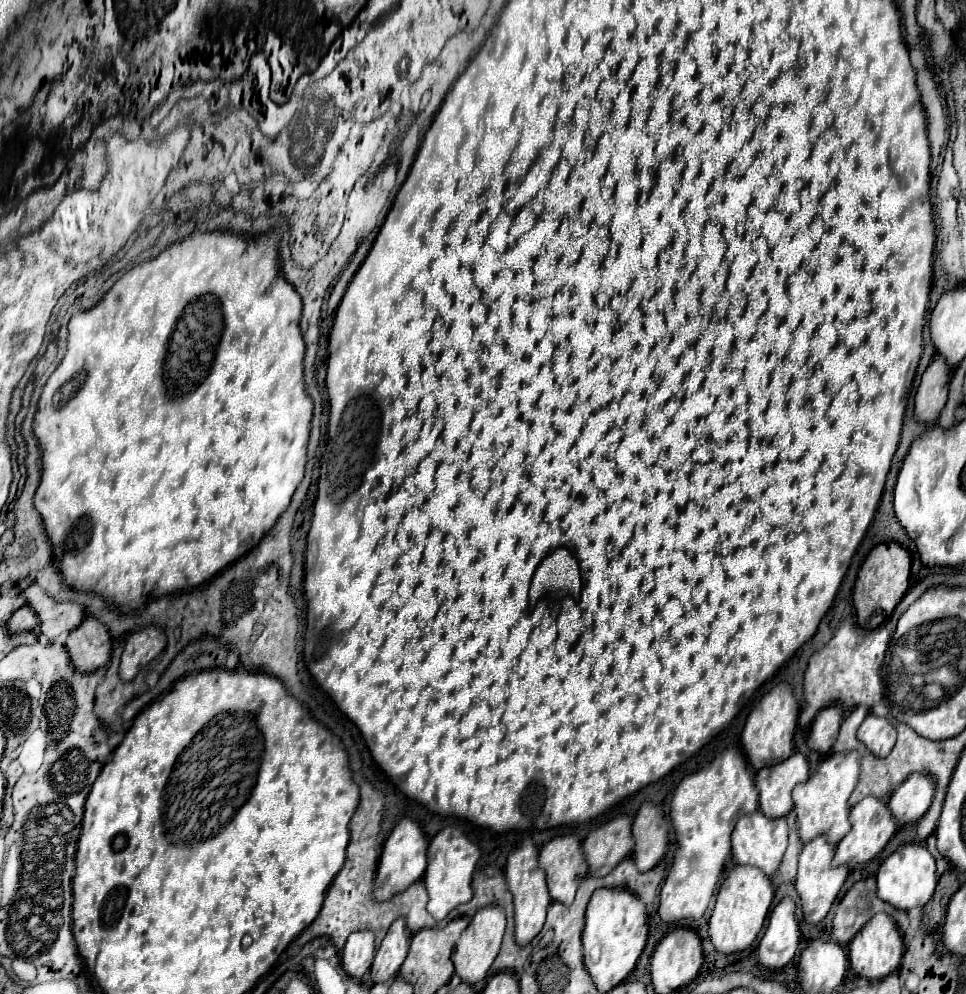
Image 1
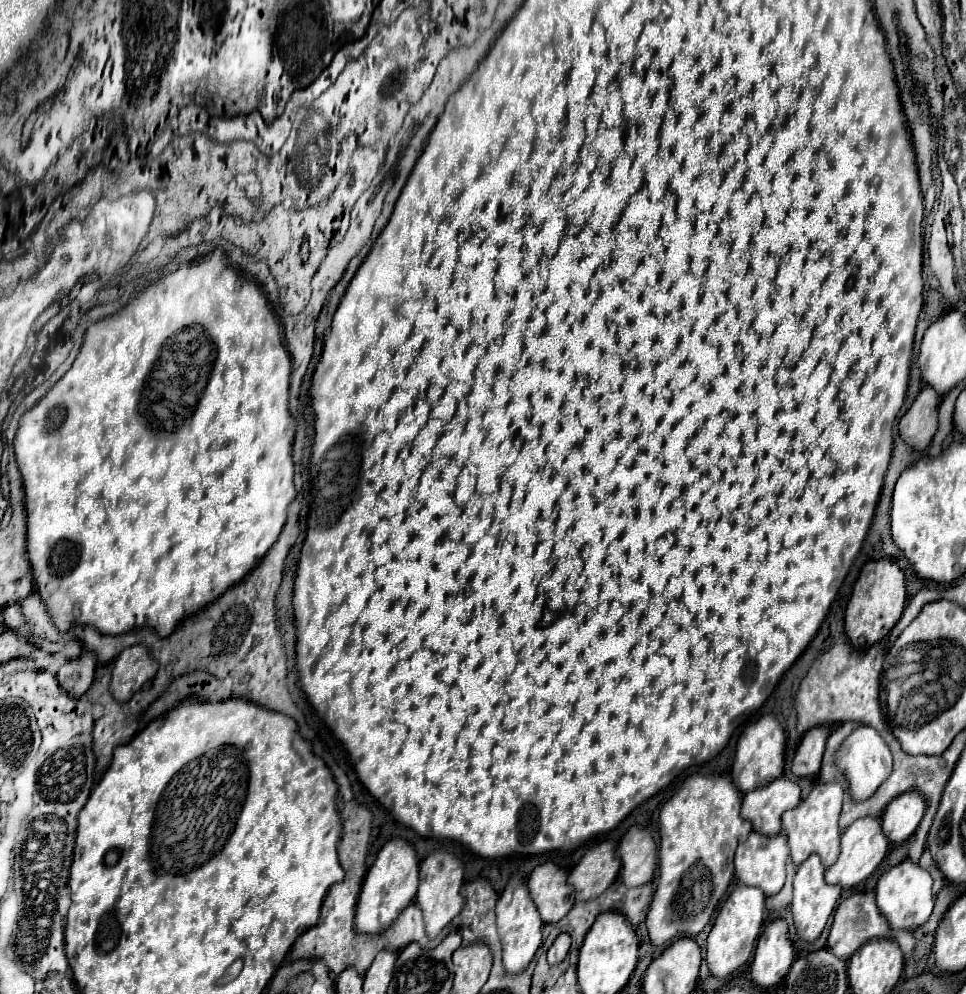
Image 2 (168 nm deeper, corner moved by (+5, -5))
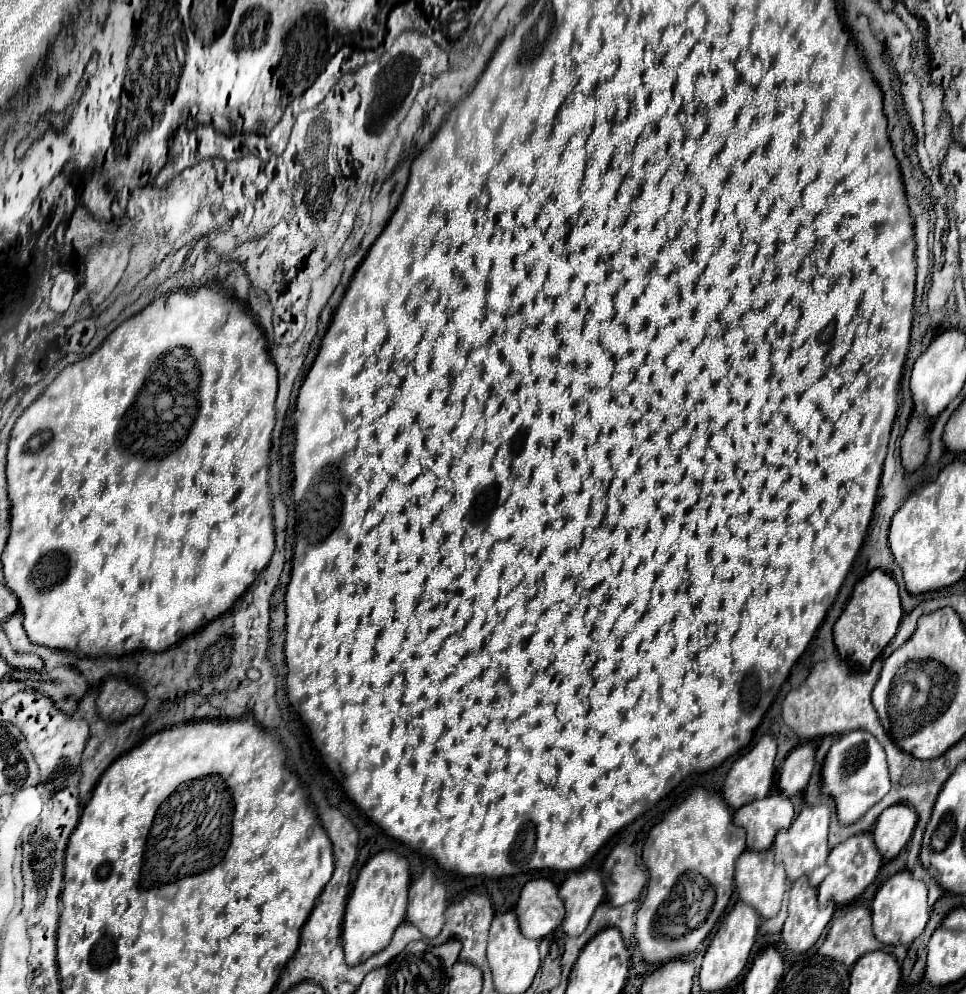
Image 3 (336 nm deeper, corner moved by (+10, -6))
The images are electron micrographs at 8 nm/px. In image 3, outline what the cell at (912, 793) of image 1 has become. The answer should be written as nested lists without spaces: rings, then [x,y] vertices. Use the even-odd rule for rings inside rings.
[[[895,804],[879,816],[873,828],[873,842],[885,860],[893,860],[907,846],[915,822],[917,812],[907,804]]]

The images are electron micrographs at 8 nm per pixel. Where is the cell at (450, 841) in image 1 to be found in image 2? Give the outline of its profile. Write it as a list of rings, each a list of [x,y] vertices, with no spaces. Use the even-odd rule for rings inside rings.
[[[434,851],[420,863],[420,887],[416,893],[416,903],[424,911],[426,933],[434,939],[464,907],[466,899],[460,895],[464,881],[464,863],[450,851]]]

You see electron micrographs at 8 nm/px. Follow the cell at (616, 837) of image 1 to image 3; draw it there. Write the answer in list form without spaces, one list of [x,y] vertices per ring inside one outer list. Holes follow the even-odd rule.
[[[599,870],[575,872],[561,884],[559,896],[567,908],[561,928],[567,936],[579,936],[587,928],[595,908],[603,902],[603,874]]]

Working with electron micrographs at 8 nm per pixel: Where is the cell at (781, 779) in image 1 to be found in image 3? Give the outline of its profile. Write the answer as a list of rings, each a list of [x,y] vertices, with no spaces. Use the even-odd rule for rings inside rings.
[[[775,792],[753,806],[743,806],[733,814],[735,826],[745,828],[747,848],[761,852],[769,850],[779,830],[789,830],[793,822],[793,804],[783,794]]]

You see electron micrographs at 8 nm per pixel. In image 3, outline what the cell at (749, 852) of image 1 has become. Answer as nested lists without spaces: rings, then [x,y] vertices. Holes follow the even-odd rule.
[[[773,848],[765,852],[749,852],[745,850],[735,866],[735,886],[739,892],[739,900],[749,904],[759,912],[763,920],[775,918],[781,910],[783,894],[785,894],[785,870],[775,864],[773,860]]]

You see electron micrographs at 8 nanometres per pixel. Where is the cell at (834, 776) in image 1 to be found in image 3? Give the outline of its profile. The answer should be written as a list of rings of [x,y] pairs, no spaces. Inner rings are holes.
[[[817,804],[817,806],[805,806],[801,814],[793,820],[791,828],[787,832],[779,832],[775,838],[775,862],[783,864],[785,874],[789,882],[795,882],[801,876],[809,878],[811,886],[819,886],[823,878],[829,874],[827,866],[827,856],[829,856],[829,846],[827,846],[827,830],[829,830],[829,818],[831,810],[827,804]]]

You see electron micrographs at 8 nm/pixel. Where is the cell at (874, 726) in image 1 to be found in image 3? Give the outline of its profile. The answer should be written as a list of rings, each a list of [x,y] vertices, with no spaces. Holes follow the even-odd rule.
[[[853,730],[839,736],[827,752],[823,772],[821,772],[821,790],[831,796],[837,808],[837,818],[841,826],[857,822],[869,808],[873,808],[891,788],[887,776],[887,758],[883,746],[877,738],[865,730]]]

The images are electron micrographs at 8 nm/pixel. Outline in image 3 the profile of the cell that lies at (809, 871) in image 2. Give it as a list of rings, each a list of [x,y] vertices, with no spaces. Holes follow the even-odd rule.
[[[799,878],[797,882],[793,882],[789,892],[789,916],[781,932],[789,952],[807,952],[823,934],[833,912],[833,904],[827,904],[825,908],[817,904],[817,890],[809,886],[807,878]]]

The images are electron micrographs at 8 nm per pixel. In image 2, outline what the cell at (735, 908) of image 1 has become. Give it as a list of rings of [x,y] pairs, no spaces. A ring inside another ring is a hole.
[[[736,885],[734,891],[724,901],[724,905],[720,907],[706,939],[706,963],[714,977],[726,977],[748,961],[756,943],[756,937],[760,933],[760,927],[764,923],[764,911],[766,911],[764,899],[766,895],[758,887]]]

